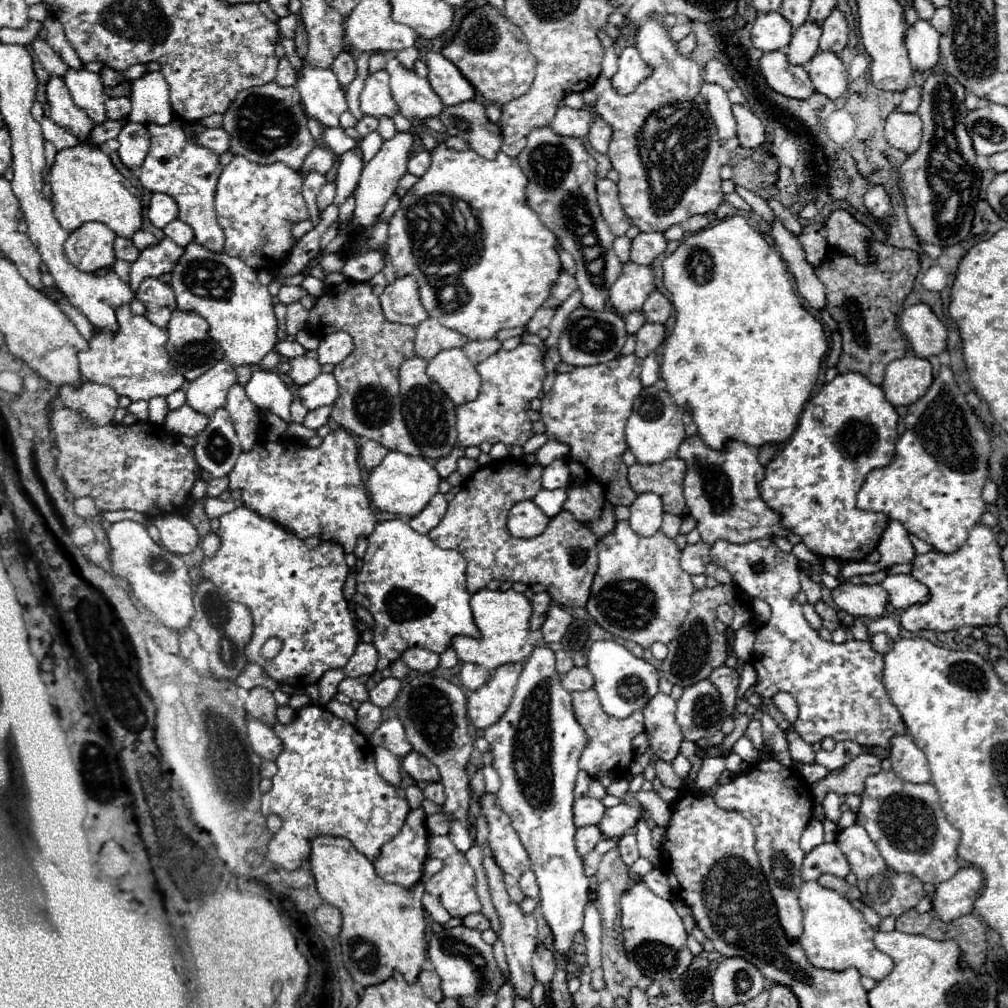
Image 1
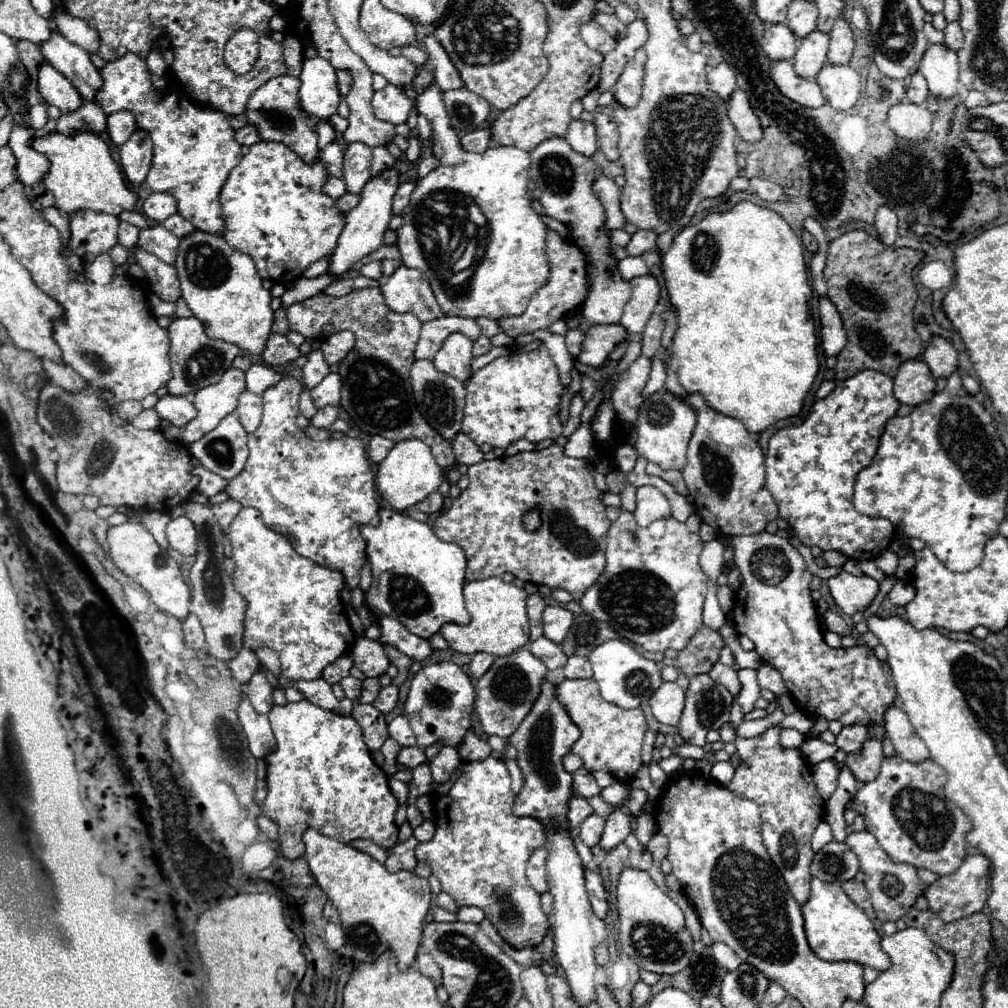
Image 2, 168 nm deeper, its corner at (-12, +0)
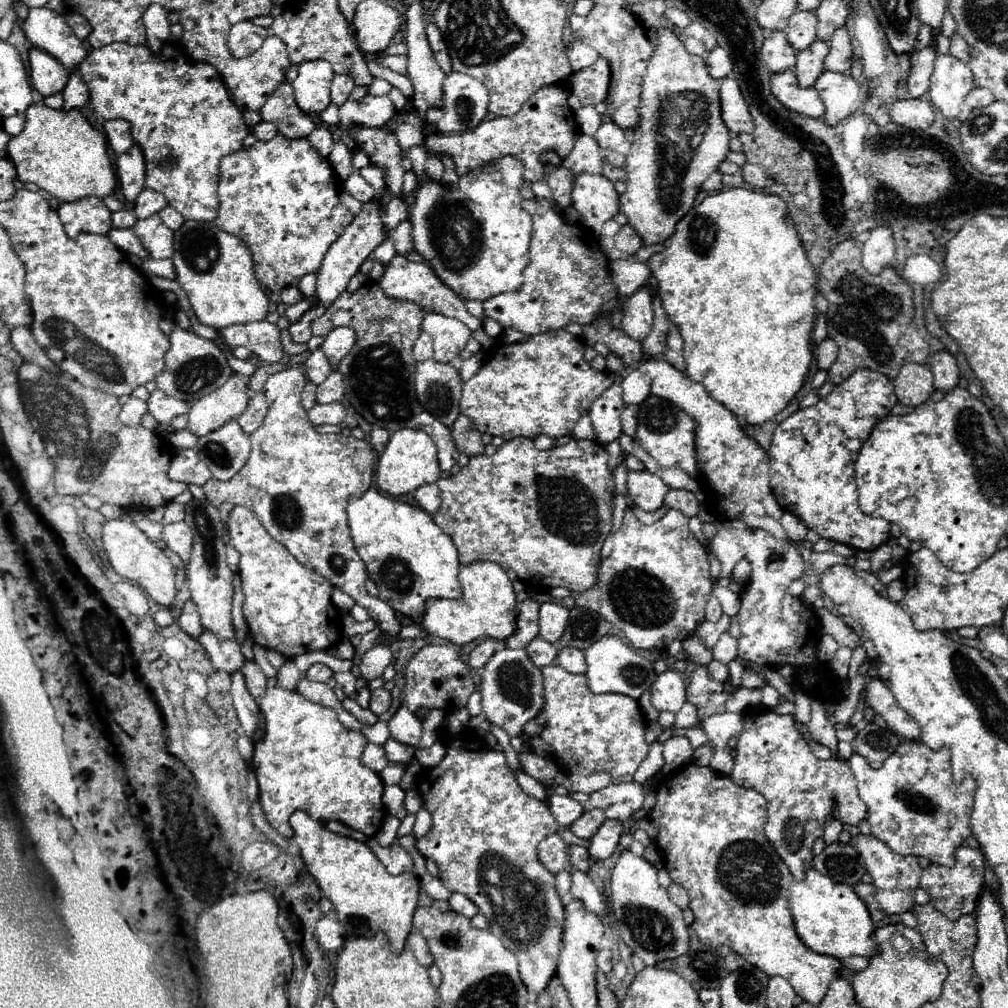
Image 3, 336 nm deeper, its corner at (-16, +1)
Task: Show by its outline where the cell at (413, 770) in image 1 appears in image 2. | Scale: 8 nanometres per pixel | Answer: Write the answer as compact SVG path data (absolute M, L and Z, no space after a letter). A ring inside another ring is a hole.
M412 746L412 748L402 748L398 752L398 756L396 756L396 762L398 762L398 766L404 766L404 768L414 770L418 764L426 762L426 756L424 756L424 752L420 748Z

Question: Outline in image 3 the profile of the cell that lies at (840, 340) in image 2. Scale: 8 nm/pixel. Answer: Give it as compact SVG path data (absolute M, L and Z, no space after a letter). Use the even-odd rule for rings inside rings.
M826 337L818 343L816 347L816 359L818 359L818 365L828 369L834 361L836 361L836 355L838 355L838 347L836 347L836 341L832 337Z

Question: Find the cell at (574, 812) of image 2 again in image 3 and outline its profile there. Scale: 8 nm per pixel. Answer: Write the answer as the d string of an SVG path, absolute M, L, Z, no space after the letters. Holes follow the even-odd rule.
M552 795L550 805L552 805L552 809L550 809L552 815L564 827L570 827L584 813L584 805L576 799L572 799L570 795Z

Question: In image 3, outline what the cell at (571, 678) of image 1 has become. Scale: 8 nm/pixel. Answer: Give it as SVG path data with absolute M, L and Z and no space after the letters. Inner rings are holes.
M576 647L562 649L558 655L558 665L570 673L584 673L584 667L588 667L588 663L584 663L584 653Z

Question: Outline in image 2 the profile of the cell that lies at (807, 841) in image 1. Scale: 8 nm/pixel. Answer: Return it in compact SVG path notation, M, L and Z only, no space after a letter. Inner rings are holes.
M820 822L818 828L814 830L814 836L812 836L812 850L818 852L830 840L832 840L832 828L826 822Z

